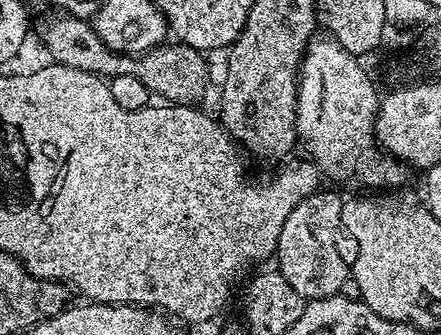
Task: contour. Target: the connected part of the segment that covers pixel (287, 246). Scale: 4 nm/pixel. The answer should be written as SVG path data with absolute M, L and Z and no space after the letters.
M326 188L315 191L305 200L293 208L293 212L286 217L281 230L275 261L278 270L285 276L285 280L305 300L331 298L340 293L344 284L351 276L351 266L343 258L336 240L330 236L331 230L339 230L342 220L342 206L344 199L337 193Z

